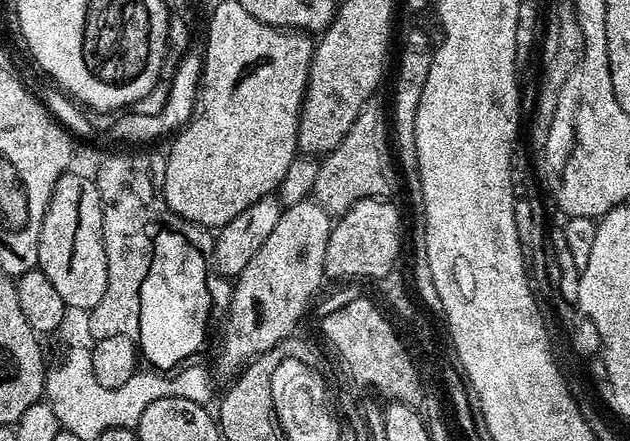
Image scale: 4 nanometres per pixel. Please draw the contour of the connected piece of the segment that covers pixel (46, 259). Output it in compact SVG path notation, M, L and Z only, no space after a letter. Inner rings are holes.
M71 170L56 182L44 214L44 226L40 226L38 267L48 274L67 309L89 310L104 298L108 286L108 262L104 254L102 207L98 187L89 175L81 176L77 170Z

